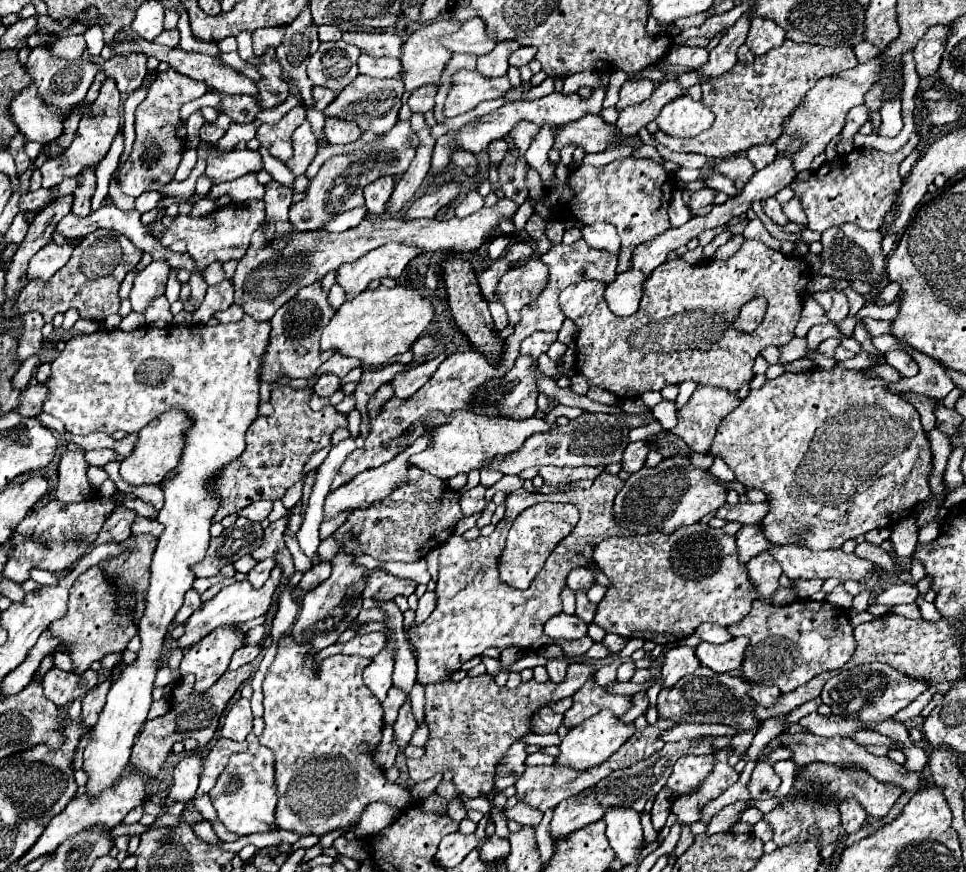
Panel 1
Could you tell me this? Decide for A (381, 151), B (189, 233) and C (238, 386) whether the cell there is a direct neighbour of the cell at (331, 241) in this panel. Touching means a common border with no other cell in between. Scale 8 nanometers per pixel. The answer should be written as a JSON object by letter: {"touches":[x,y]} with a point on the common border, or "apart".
{"A":{"touches":[290,224]},"B":{"touches":[250,242]},"C":{"touches":[255,319]}}

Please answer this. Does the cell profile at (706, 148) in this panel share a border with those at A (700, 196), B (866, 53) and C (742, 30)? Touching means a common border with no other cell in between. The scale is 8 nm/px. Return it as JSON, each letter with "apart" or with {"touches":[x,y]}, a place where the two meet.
{"A":"apart","B":{"touches":[855,55]},"C":{"touches":[725,72]}}

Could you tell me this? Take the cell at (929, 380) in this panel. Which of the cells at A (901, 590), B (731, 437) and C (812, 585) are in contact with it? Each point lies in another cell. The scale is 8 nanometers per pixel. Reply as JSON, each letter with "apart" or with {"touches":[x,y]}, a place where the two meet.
{"A":"apart","B":{"touches":[892,390]},"C":"apart"}

